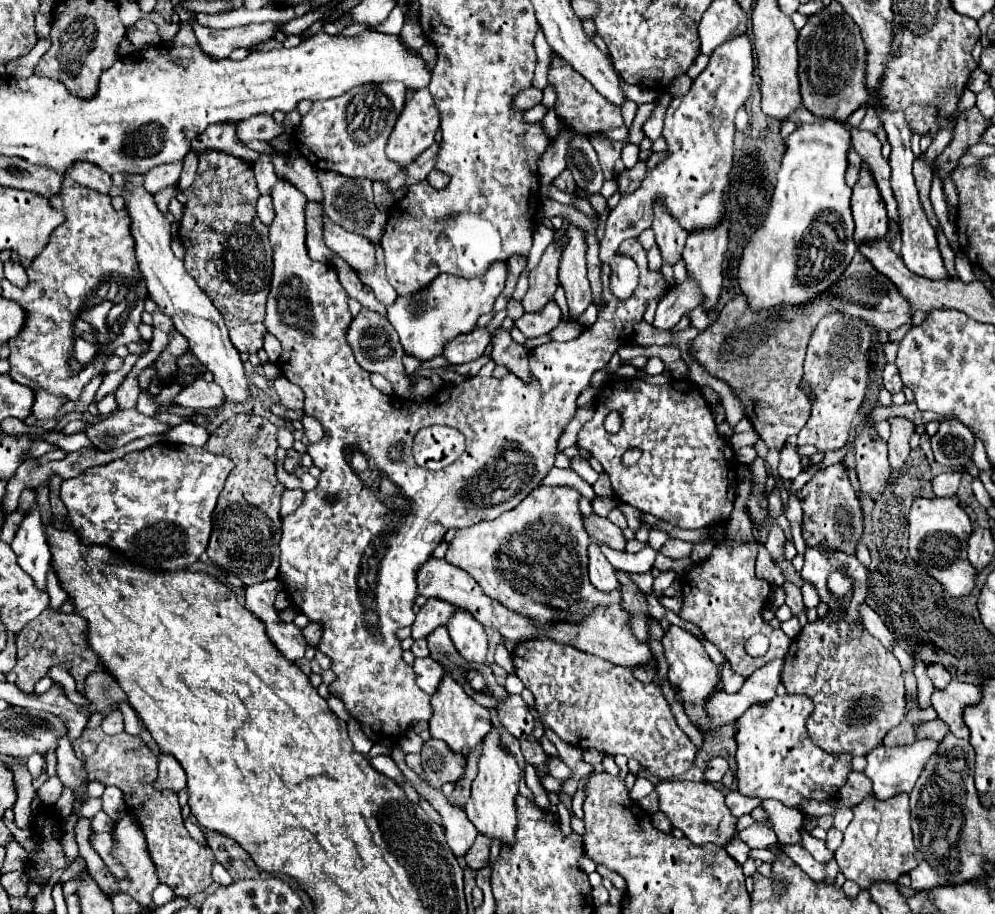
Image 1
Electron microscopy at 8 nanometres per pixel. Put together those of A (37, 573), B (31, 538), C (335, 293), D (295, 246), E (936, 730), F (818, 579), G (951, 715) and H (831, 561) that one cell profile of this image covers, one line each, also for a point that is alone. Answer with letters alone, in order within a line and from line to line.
A B
C D
E
F H
G

